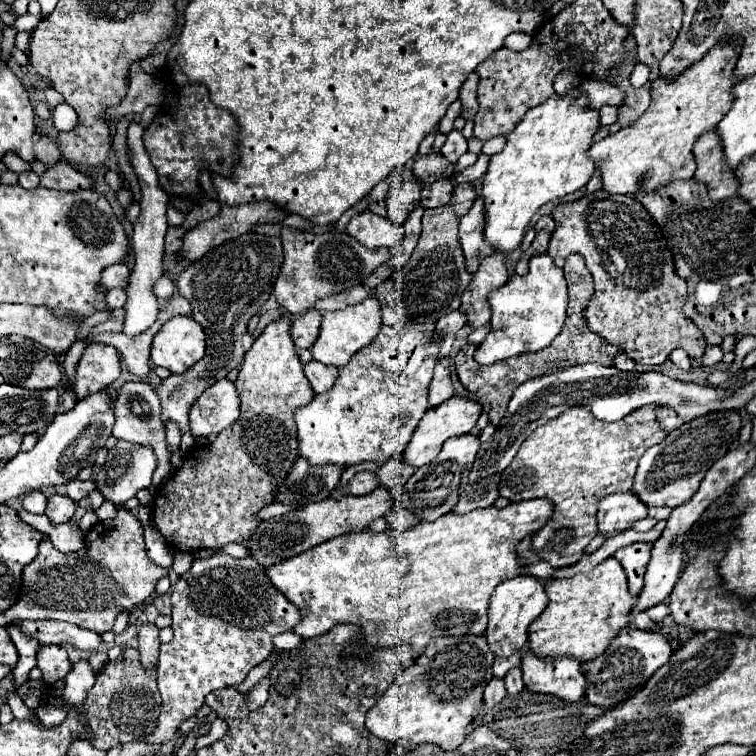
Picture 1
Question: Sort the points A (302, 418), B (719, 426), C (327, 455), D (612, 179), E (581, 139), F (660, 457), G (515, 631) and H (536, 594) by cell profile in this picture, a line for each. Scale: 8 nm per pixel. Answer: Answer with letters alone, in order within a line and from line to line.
A C
B F
D
E
G H

